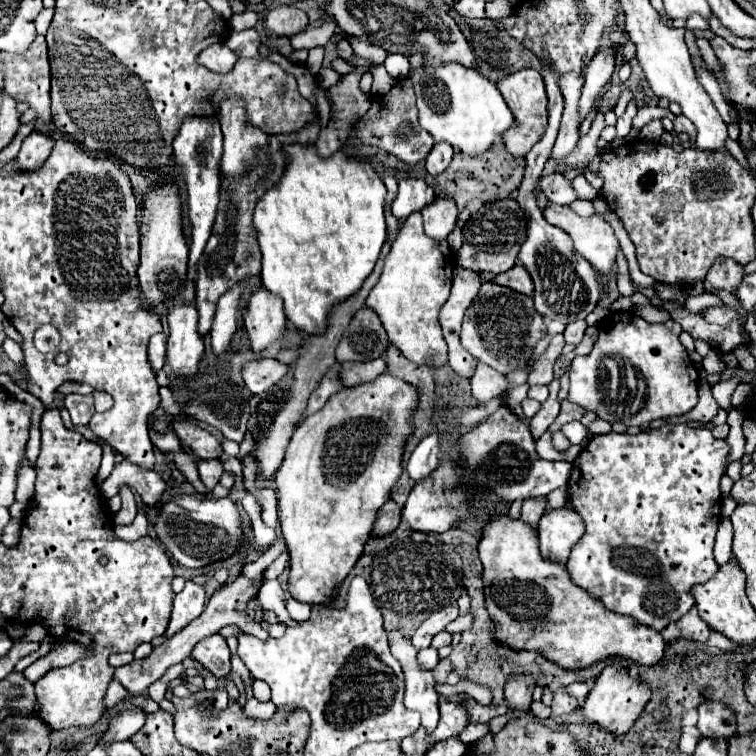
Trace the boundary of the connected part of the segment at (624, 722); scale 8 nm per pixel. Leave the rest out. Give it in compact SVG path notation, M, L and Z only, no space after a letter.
M609 664L597 676L597 682L589 692L589 696L583 704L583 716L589 722L595 722L601 728L621 736L621 734L627 734L631 730L631 726L641 716L641 712L643 712L645 704L649 702L649 698L651 698L651 690L645 682L631 678L629 672L621 664Z

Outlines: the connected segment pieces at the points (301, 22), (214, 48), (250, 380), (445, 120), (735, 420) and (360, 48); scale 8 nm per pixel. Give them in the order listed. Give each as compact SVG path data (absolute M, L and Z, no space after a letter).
M277 6L267 14L267 28L277 36L293 36L307 28L307 14L293 6Z
M211 44L211 46L207 46L207 48L197 56L197 62L199 62L201 66L205 66L207 70L211 70L211 72L227 74L227 72L231 72L231 68L235 66L237 54L235 54L233 50L229 50L225 44Z
M257 356L241 366L241 374L243 374L245 386L251 392L263 392L269 386L273 386L281 376L287 374L287 366L275 362L273 358Z
M457 62L421 64L409 72L417 96L419 124L435 142L449 142L459 152L477 156L501 140L501 134L513 126L515 118L495 84L491 84L475 68L465 68Z
M731 410L731 432L727 436L727 442L731 446L731 460L739 460L745 454L745 436L741 430L743 424L743 416L739 410Z
M349 38L349 42L351 42L355 54L357 54L359 58L367 60L367 62L381 64L381 62L385 60L385 56L387 56L387 52L385 52L381 46L375 46L375 44L371 44L371 42L363 42L363 40L359 40L359 38Z

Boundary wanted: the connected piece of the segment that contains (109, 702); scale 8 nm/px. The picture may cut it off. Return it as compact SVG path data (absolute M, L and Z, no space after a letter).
M113 680L113 682L109 684L107 696L105 696L105 706L107 706L107 708L113 708L113 706L115 706L117 702L121 702L125 696L127 696L127 690L125 690L117 680Z

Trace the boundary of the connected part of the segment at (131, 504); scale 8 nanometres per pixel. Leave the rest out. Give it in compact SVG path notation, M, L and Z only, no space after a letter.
M119 486L119 496L121 496L121 510L115 514L115 524L131 524L135 514L137 514L137 504L133 498L133 492L129 486Z

